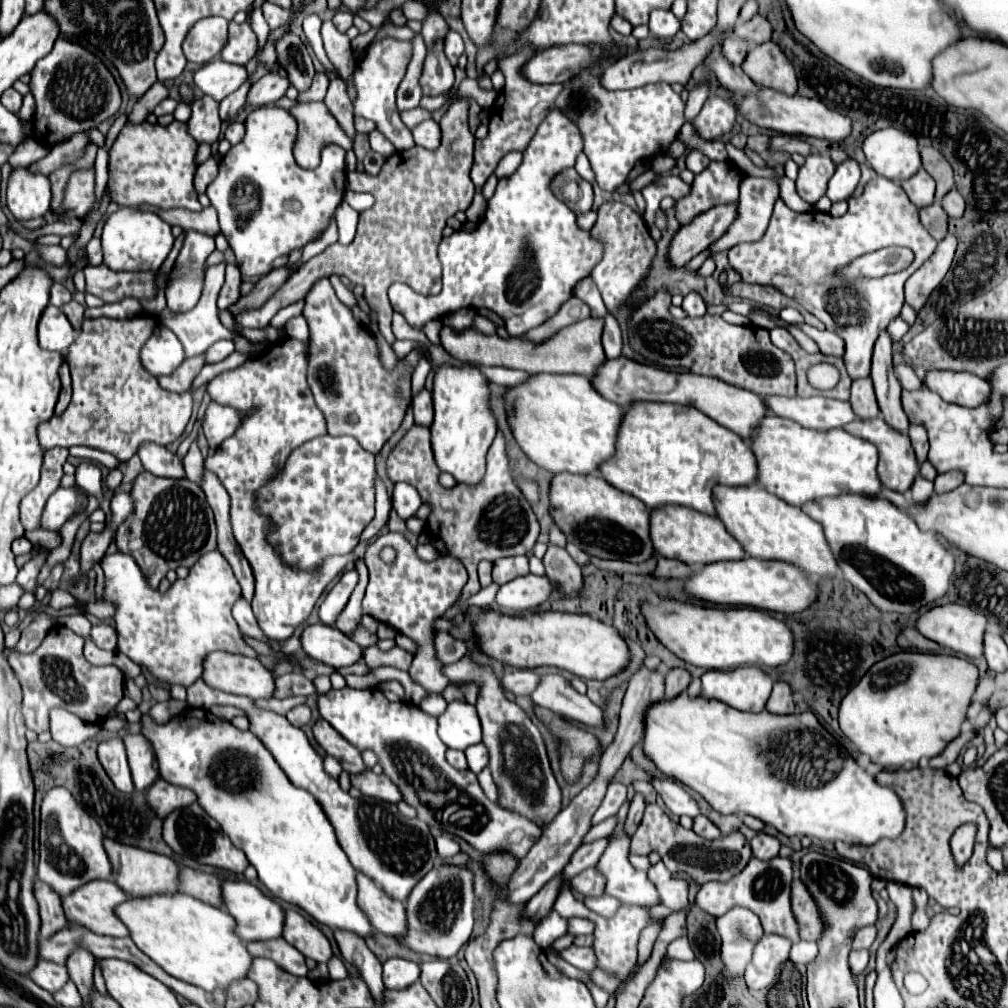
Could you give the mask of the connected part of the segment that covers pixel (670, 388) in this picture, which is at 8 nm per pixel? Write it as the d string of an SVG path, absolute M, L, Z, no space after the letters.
M624 356L606 360L606 364L602 364L602 368L598 372L598 378L594 378L592 384L600 396L606 396L606 400L620 404L624 408L628 408L632 402L638 402L638 400L674 402L674 404L694 406L700 412L704 412L708 418L722 424L724 428L736 432L744 440L748 440L752 436L752 430L760 424L760 420L766 414L764 400L760 396L756 396L754 392L746 392L746 390L726 384L718 378L706 378L706 376L700 376L694 372L670 372L670 370L662 370L662 368L650 366L650 364L640 364L640 362L624 358Z

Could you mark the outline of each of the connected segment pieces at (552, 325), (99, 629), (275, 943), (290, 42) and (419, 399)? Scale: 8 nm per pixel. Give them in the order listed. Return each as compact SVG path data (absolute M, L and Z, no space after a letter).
M574 296L574 298L570 298L570 300L558 310L556 316L552 316L550 320L546 320L542 326L526 332L522 338L524 338L524 340L542 342L542 340L550 338L554 332L558 332L560 328L566 328L566 326L570 326L570 324L574 324L574 322L578 322L578 320L588 318L588 316L590 316L588 304L582 302L582 300L578 300L578 298Z
M100 622L100 624L92 626L92 640L102 650L116 650L116 644L118 644L116 636L118 636L116 628L108 622Z
M284 938L248 942L246 950L250 952L250 956L262 956L262 958L274 960L280 968L284 968L286 972L290 972L294 976L308 974L308 968L304 964L304 956L292 944L288 944Z
M288 32L278 42L276 50L278 50L278 64L288 72L292 86L298 88L298 92L306 92L316 74L306 44L296 34Z
M422 388L414 396L412 410L414 410L416 424L422 424L422 426L430 426L432 424L432 394L430 394L430 390Z

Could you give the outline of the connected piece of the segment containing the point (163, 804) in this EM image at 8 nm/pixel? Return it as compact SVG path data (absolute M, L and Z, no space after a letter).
M154 782L148 792L146 792L146 800L152 808L152 812L164 820L170 812L178 810L178 808L184 808L192 802L196 802L196 794L192 790L186 790L186 788L178 788L174 784L168 784L168 782Z

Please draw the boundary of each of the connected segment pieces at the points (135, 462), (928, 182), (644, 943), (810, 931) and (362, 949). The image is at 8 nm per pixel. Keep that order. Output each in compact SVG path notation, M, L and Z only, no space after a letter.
M135 454L128 462L121 462L119 469L123 472L122 483L131 483L140 471L139 464L142 464L139 456Z
M920 168L910 180L902 182L902 188L908 194L910 202L918 208L930 206L934 202L934 180L924 168Z
M662 918L656 924L650 924L650 928L642 930L642 936L638 940L638 966L644 964L652 952L652 946L660 934L660 926L662 926Z
M800 878L792 884L792 910L800 926L800 938L818 942L818 936L822 936L822 916L818 916L818 906Z
M334 930L334 938L338 942L338 948L342 952L342 958L350 964L354 964L360 970L360 976L366 980L372 996L380 1002L384 984L382 984L382 964L378 958L368 950L362 936L346 930Z

